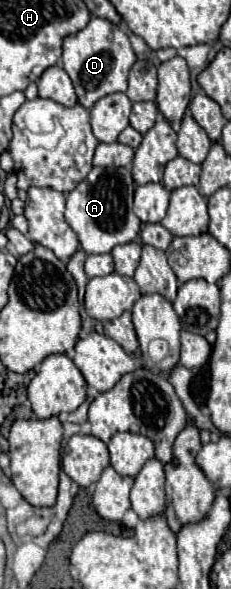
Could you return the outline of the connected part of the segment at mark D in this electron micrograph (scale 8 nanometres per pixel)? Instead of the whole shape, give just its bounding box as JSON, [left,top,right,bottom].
[63,17,135,109]

